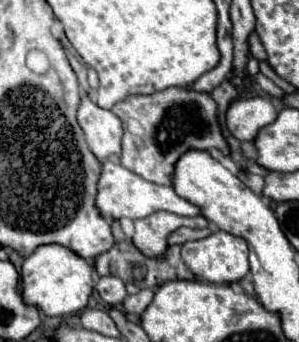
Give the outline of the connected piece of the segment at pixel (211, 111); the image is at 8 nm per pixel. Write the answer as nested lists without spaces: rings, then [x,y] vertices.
[[[171,87],[153,95],[127,97],[127,101],[121,101],[111,111],[123,123],[123,151],[119,163],[151,183],[169,185],[173,165],[187,149],[217,147],[229,155],[227,141],[223,139],[217,123],[217,105],[209,93],[195,93],[187,87]]]

